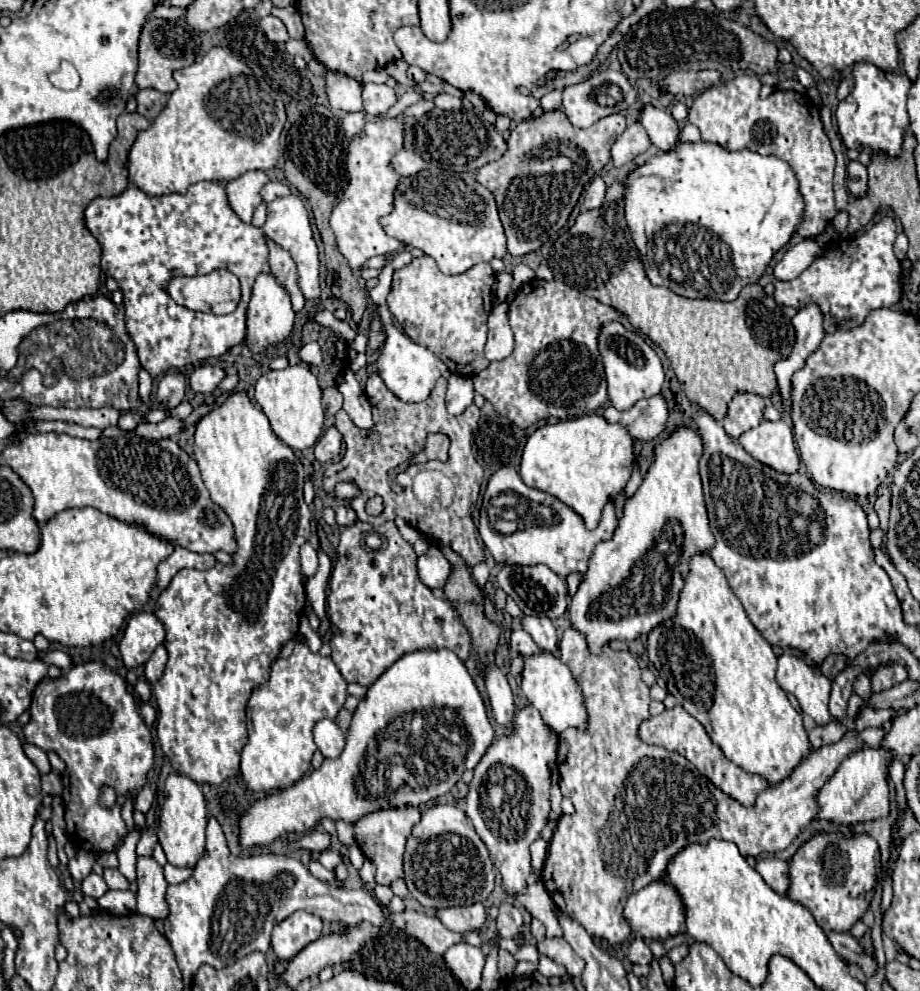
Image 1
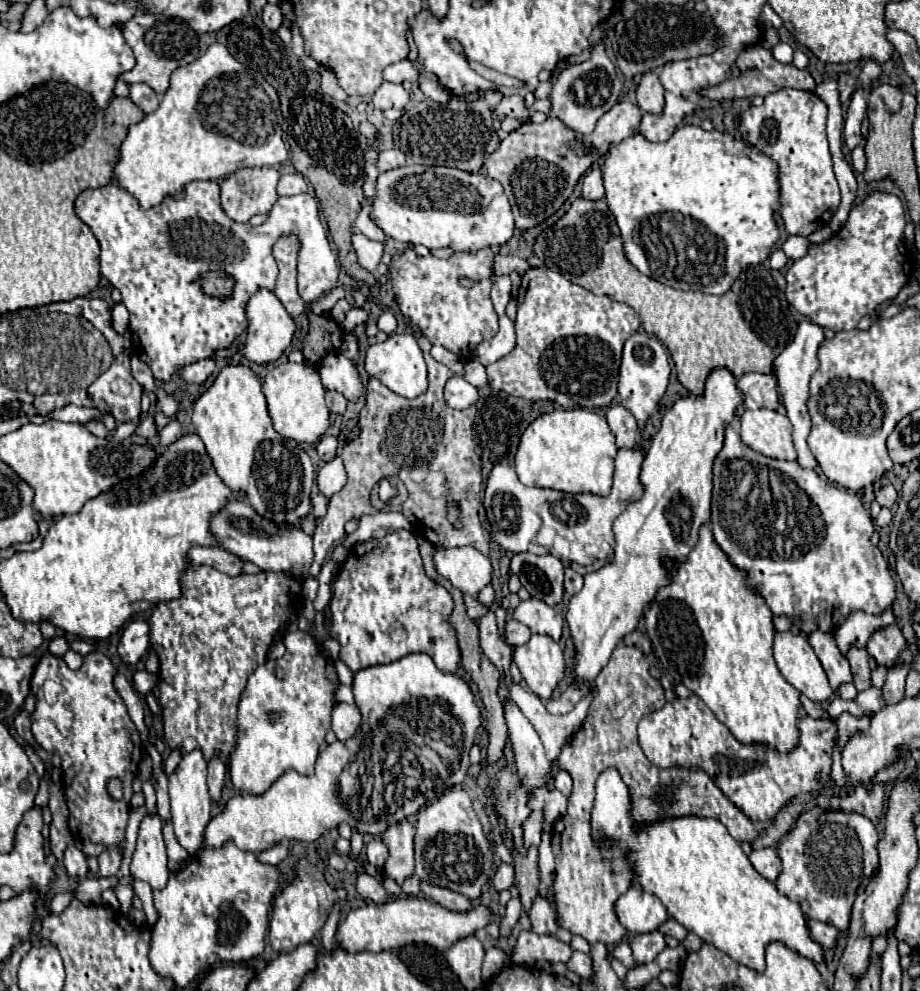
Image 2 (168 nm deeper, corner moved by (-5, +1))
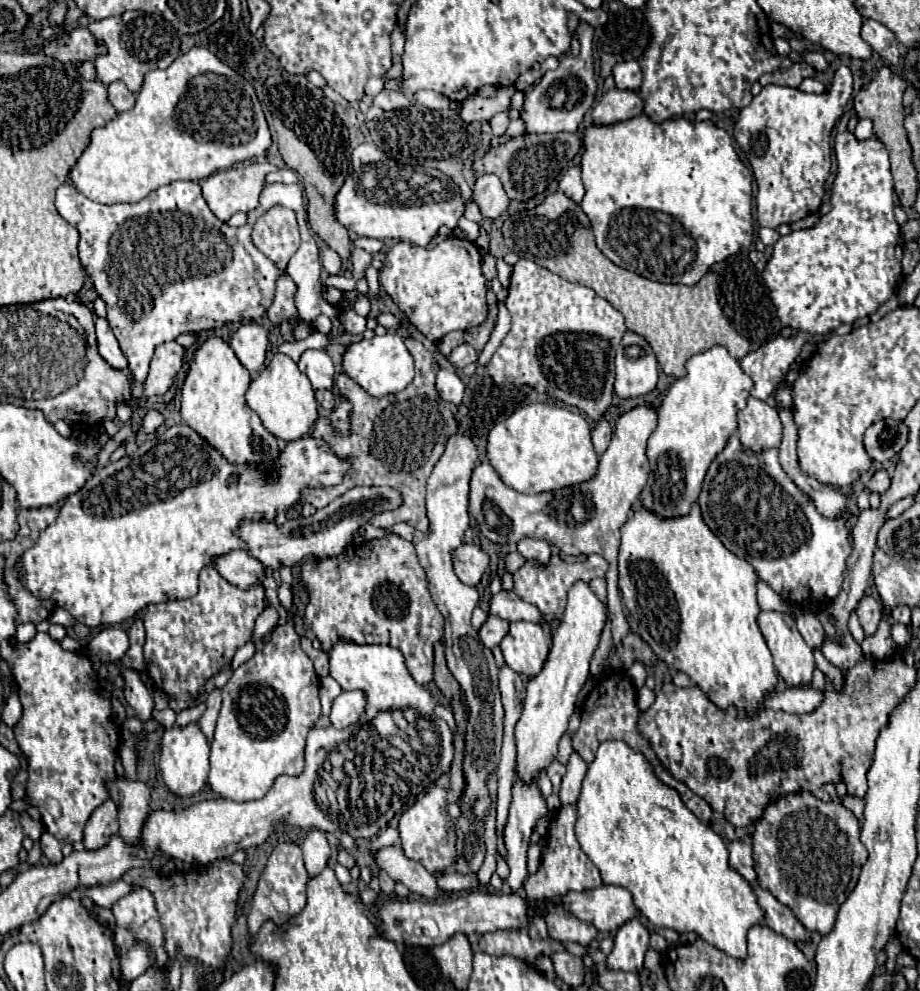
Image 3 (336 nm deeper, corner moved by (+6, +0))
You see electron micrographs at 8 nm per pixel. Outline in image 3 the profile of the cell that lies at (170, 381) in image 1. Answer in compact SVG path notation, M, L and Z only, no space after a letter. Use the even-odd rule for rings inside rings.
M148 411L144 421L142 421L142 427L140 427L140 433L156 433L156 429L164 423L164 417L158 413L158 411Z

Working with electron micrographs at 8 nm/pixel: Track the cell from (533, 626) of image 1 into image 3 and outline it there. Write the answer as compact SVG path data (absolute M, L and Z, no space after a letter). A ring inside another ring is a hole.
M500 591L490 597L490 613L504 621L532 621L540 623L540 611L530 603L524 603L514 591Z

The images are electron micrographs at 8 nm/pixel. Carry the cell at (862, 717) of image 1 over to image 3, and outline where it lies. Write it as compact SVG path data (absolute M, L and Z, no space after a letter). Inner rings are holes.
M810 685L788 687L786 691L770 693L762 705L768 709L782 709L788 713L810 713L822 703L822 693Z

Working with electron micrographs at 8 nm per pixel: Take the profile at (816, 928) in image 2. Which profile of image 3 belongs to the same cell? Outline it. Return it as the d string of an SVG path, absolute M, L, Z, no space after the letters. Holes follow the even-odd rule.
M752 883L750 887L756 893L760 909L764 911L764 919L762 919L764 925L772 927L774 931L782 933L784 937L788 937L792 941L808 941L810 939L804 925L792 915L792 911L788 907L784 907L780 901L776 901L776 897L770 891L764 891L756 883Z

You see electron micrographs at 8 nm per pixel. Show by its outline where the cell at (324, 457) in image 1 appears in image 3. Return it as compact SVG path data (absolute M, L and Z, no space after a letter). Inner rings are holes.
M172 425L170 429L166 429L160 435L152 437L152 439L146 439L138 451L130 457L122 457L120 461L116 463L110 463L106 465L104 469L96 471L88 483L74 495L70 495L62 509L60 509L60 515L56 519L56 523L52 523L46 531L40 533L40 539L38 543L28 549L22 557L20 557L20 573L22 573L22 581L24 585L40 599L52 599L58 607L64 607L68 609L78 623L84 623L88 627L98 627L98 625L112 625L112 623L120 623L128 617L134 617L140 609L144 609L146 605L150 603L160 603L160 601L170 601L170 599L188 599L192 595L196 595L198 591L198 573L206 567L206 565L212 565L212 561L220 555L226 555L234 549L246 549L246 543L234 533L238 523L240 521L274 521L276 519L276 513L278 511L288 511L290 507L294 507L300 497L302 497L302 491L306 487L332 487L332 485L338 485L342 481L346 473L346 465L344 461L332 453L330 445L322 439L316 439L312 435L306 435L306 437L300 437L296 441L288 441L286 447L280 451L280 459L276 459L274 463L274 471L272 471L272 479L268 479L268 473L262 469L262 467L244 467L238 465L238 463L228 463L220 451L216 451L204 437L200 437L192 427L188 425Z

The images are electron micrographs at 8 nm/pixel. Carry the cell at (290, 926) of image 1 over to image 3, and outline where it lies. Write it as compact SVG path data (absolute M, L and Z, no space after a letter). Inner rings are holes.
M288 841L278 843L270 853L268 863L258 879L258 887L252 895L250 913L248 913L248 931L256 935L264 921L272 919L278 925L284 925L292 915L300 913L302 907L306 905L306 883L308 883L308 873L304 869L302 849L296 843L288 843Z

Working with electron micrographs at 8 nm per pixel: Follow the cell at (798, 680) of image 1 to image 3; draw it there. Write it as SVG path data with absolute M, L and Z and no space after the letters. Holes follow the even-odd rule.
M760 611L758 625L760 625L760 631L762 631L762 635L768 643L768 649L774 657L774 667L782 675L786 685L792 685L792 687L810 685L812 671L814 671L816 663L812 657L812 649L804 643L804 637L800 635L800 631L796 631L794 617L788 613L780 613L780 611Z

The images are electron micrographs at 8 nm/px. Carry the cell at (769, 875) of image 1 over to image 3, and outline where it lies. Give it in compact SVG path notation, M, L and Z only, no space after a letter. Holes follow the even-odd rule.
M732 841L728 847L728 863L748 883L756 883L756 871L754 871L754 859L752 859L750 845L746 845L742 841Z

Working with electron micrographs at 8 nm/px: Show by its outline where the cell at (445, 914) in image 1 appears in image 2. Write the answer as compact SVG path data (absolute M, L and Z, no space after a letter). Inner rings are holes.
M421 882L421 892L425 894L425 898L441 904L443 908L451 910L451 912L467 912L471 910L471 900L469 898L463 898L461 894L455 894L447 888L437 888L437 886L431 886L427 882Z

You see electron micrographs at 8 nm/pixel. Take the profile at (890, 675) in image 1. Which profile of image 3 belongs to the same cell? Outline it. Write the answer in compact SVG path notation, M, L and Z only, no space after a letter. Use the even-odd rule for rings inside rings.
M864 595L856 607L856 613L860 617L860 625L864 627L866 635L872 635L878 629L880 617L882 617L882 605L876 597Z

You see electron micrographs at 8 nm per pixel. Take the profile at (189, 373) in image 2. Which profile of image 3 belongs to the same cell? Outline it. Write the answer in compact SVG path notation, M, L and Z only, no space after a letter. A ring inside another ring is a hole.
M176 341L162 343L160 347L156 347L144 387L146 397L164 395L170 389L172 379L180 371L182 363L184 363L184 347L180 347Z

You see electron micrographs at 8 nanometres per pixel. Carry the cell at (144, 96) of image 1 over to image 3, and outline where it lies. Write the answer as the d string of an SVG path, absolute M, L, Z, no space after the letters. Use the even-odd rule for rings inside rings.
M116 81L108 85L108 101L116 111L130 111L136 103L136 97L124 87L124 83Z

